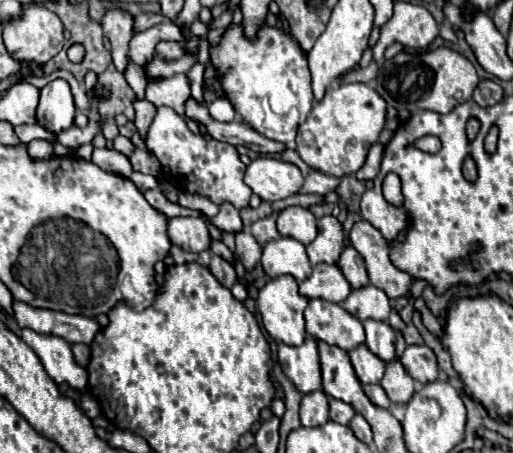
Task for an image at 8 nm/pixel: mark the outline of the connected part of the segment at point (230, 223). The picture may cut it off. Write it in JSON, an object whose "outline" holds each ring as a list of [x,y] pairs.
{"outline":[[[224,202],[224,204],[220,206],[220,212],[218,212],[214,218],[210,218],[210,222],[212,222],[218,230],[230,232],[230,234],[238,234],[238,232],[244,228],[238,210],[232,208],[232,204],[228,204],[228,202]]]}

